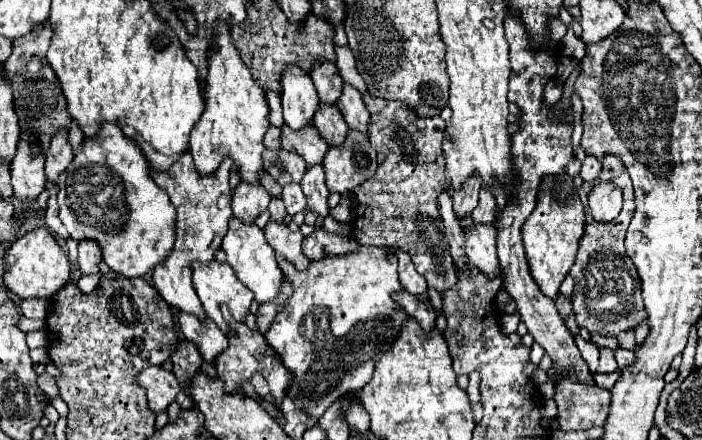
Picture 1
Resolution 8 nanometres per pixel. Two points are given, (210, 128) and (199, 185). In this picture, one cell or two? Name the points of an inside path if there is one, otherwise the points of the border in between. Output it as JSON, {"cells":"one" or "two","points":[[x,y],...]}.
{"cells":"two","points":[[189,149],[193,156],[196,170],[200,174],[213,174],[222,163],[224,156],[232,158],[234,164]]}

